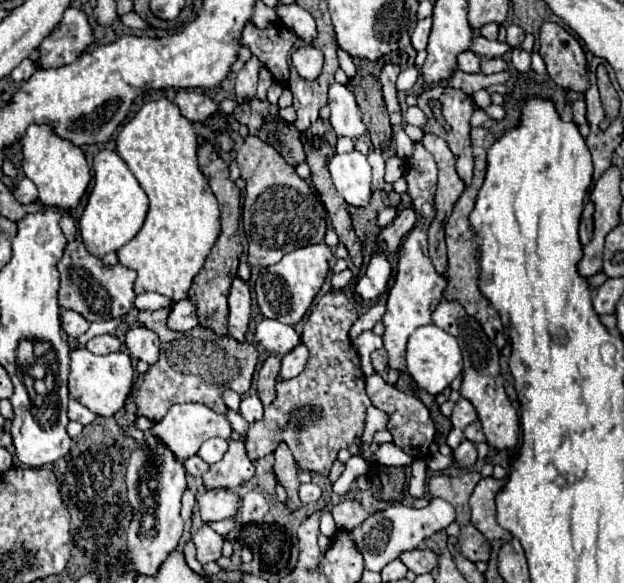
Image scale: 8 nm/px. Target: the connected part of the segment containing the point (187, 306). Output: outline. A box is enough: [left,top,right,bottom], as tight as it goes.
[168,301,198,331]

